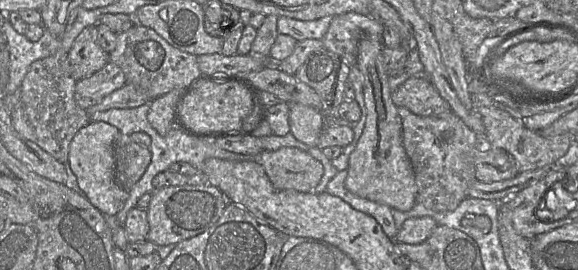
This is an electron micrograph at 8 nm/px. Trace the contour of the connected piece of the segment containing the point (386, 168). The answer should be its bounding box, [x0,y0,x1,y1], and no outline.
[345,38,416,212]

